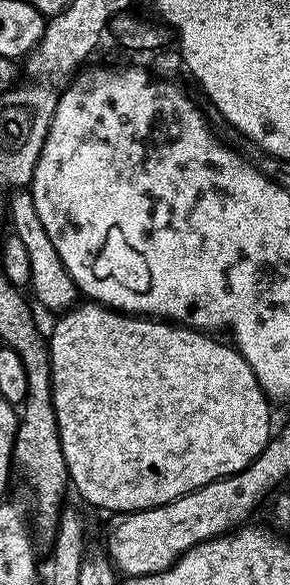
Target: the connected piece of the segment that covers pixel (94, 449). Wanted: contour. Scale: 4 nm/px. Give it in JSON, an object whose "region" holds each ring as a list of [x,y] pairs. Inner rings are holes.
{"region":[[[92,300],[82,301],[71,310],[66,310],[60,315],[61,318],[53,326],[53,331],[48,331],[47,345],[49,347],[49,363],[51,364],[51,388],[53,389],[53,407],[55,408],[55,420],[59,428],[59,444],[63,448],[63,461],[67,464],[67,472],[69,473],[69,481],[72,489],[77,489],[81,493],[81,498],[85,502],[90,502],[93,506],[98,506],[101,510],[109,510],[108,512],[128,512],[131,510],[146,510],[147,508],[155,508],[167,504],[171,500],[175,500],[179,496],[183,496],[187,492],[195,492],[195,488],[203,488],[203,484],[211,484],[220,478],[229,478],[233,474],[239,474],[241,470],[247,468],[248,465],[256,460],[260,453],[271,439],[271,431],[269,432],[269,406],[270,399],[265,397],[265,391],[262,390],[259,380],[255,376],[255,372],[251,368],[251,364],[247,364],[244,356],[237,351],[228,341],[216,342],[214,335],[209,332],[202,332],[193,329],[191,326],[184,324],[174,324],[168,320],[158,320],[152,316],[138,316],[136,314],[126,314],[119,310],[110,310],[108,306]]]}

